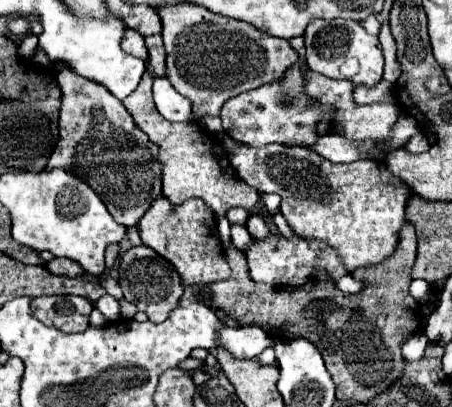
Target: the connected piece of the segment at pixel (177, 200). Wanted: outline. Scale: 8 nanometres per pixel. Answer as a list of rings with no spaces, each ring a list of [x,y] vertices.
[[[145,72],[135,92],[123,100],[123,106],[129,110],[135,124],[149,136],[149,140],[159,146],[163,196],[167,196],[171,204],[181,204],[189,198],[201,198],[217,218],[227,214],[231,208],[245,208],[249,214],[253,214],[255,204],[259,202],[259,192],[239,180],[221,142],[211,132],[203,130],[203,126],[197,122],[165,120],[155,110],[151,98],[151,82],[151,74]]]

